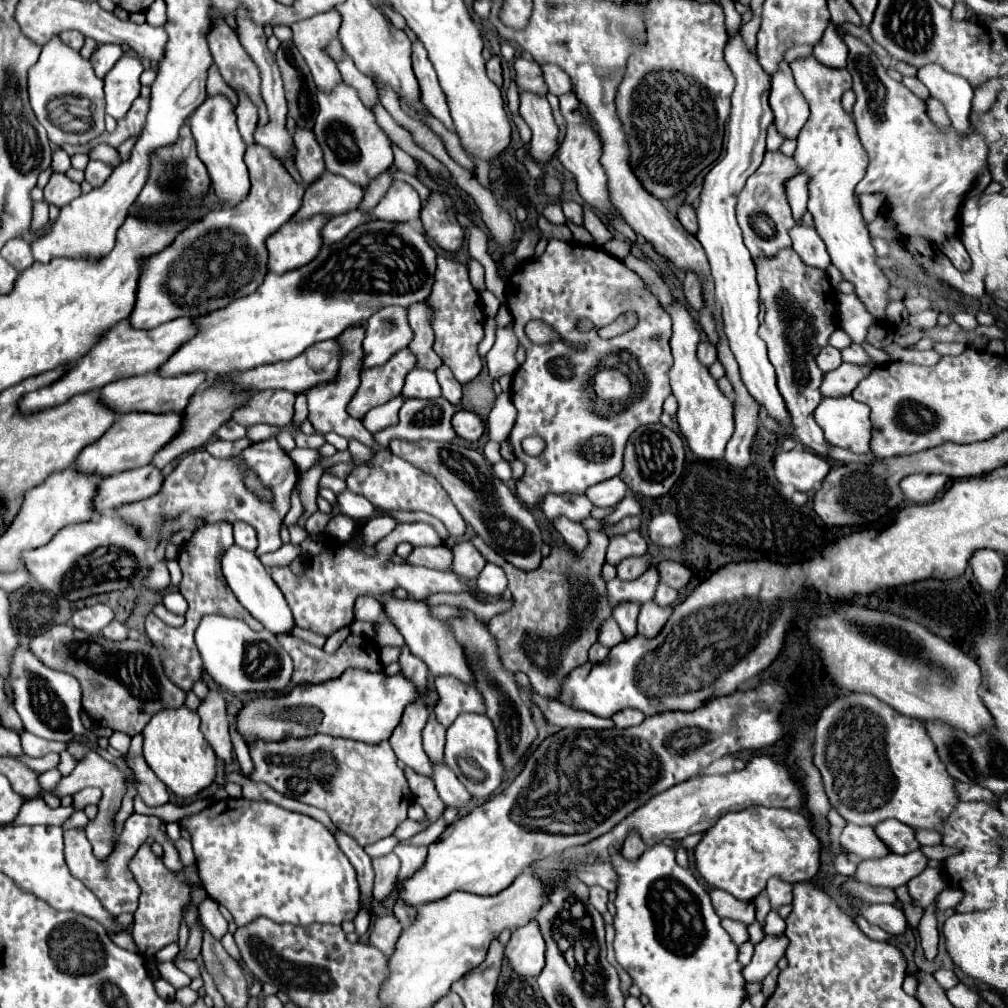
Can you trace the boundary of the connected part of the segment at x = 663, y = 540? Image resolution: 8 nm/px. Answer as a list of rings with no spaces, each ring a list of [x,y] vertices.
[[[662,512],[650,518],[648,522],[648,536],[658,546],[680,546],[684,542],[684,532],[680,530],[678,518],[670,512]]]

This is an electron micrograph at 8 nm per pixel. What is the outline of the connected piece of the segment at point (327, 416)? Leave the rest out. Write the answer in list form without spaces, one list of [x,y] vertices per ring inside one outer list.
[[[356,326],[356,328],[348,328],[340,338],[340,344],[344,348],[344,360],[340,364],[340,372],[336,376],[334,382],[330,384],[318,384],[308,392],[308,408],[310,408],[310,422],[316,428],[316,432],[320,434],[328,434],[328,432],[336,432],[348,440],[358,440],[364,446],[372,448],[374,452],[384,450],[384,446],[380,446],[374,436],[362,426],[362,422],[358,422],[356,418],[348,416],[346,412],[346,404],[350,402],[352,394],[356,392],[358,384],[360,384],[360,358],[362,358],[362,340],[364,340],[364,328]]]

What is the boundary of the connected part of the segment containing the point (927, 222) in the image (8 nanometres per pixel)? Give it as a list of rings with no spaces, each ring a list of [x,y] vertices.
[[[838,26],[838,34],[848,46],[846,68],[852,72],[852,90],[856,94],[854,122],[868,154],[866,174],[854,192],[880,192],[888,198],[888,216],[896,224],[898,238],[926,238],[940,246],[958,230],[958,206],[986,168],[988,146],[974,124],[972,134],[966,138],[954,128],[940,132],[928,118],[924,100],[890,78],[862,40],[848,34],[842,26]]]

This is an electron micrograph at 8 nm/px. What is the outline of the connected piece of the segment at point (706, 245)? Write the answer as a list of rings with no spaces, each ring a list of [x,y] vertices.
[[[740,28],[738,32],[726,42],[724,46],[724,60],[728,62],[730,70],[734,72],[736,76],[736,88],[732,92],[732,112],[730,112],[730,118],[728,118],[728,140],[726,144],[726,154],[716,163],[714,168],[706,174],[704,178],[704,184],[702,184],[702,192],[700,192],[700,206],[696,210],[696,216],[698,216],[698,232],[696,232],[696,238],[698,242],[702,244],[702,248],[706,250],[706,256],[710,260],[710,266],[712,266],[712,278],[716,282],[716,300],[722,308],[722,320],[724,320],[724,334],[730,342],[730,350],[740,366],[740,376],[742,376],[742,382],[744,386],[748,388],[750,396],[760,404],[760,408],[764,408],[768,412],[768,416],[772,416],[778,424],[782,426],[792,426],[790,422],[790,414],[786,410],[786,404],[784,404],[784,398],[780,396],[778,388],[776,388],[776,374],[774,374],[774,368],[766,356],[766,344],[764,340],[758,336],[758,282],[756,282],[756,270],[754,270],[754,262],[750,258],[750,252],[748,248],[744,246],[742,242],[742,232],[740,232],[740,226],[736,222],[736,216],[734,216],[734,206],[736,206],[736,198],[740,194],[740,190],[744,188],[744,182],[748,180],[750,174],[754,174],[758,170],[758,166],[762,164],[764,160],[764,152],[766,152],[766,128],[774,122],[774,116],[772,116],[772,108],[768,104],[768,96],[770,96],[770,76],[760,68],[758,60],[756,60],[756,54],[744,44],[744,38],[740,34]]]

